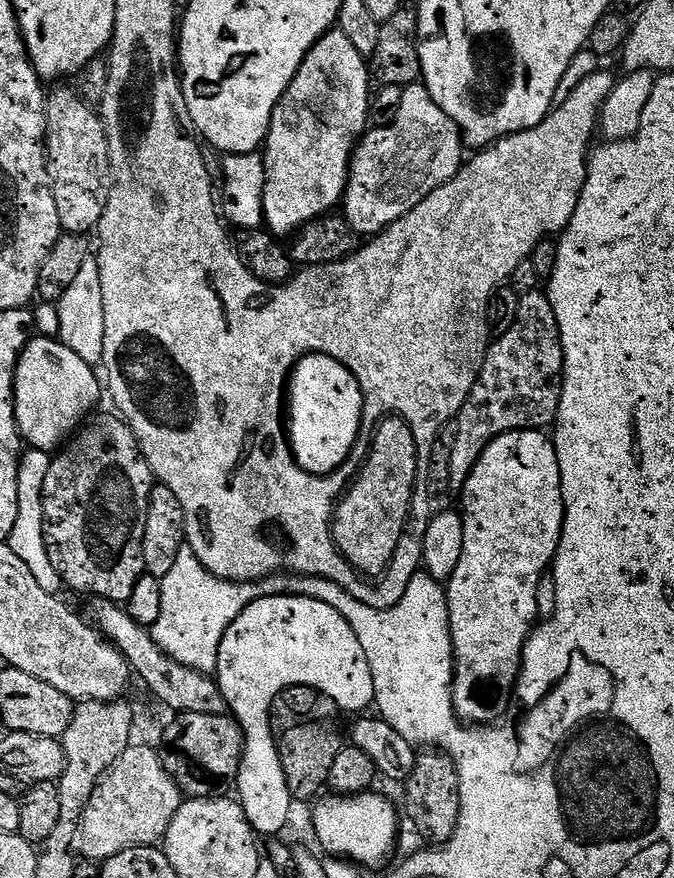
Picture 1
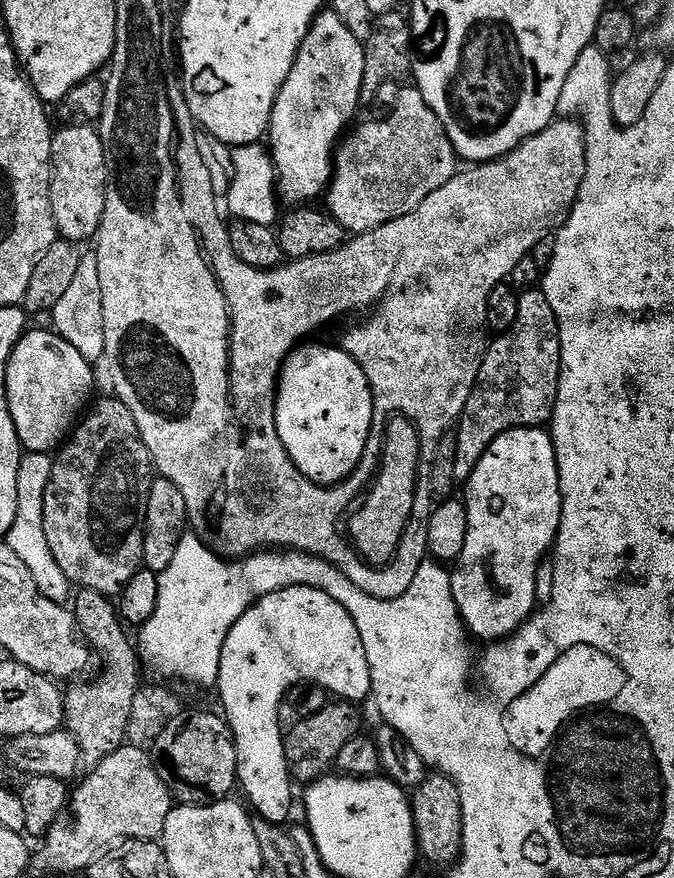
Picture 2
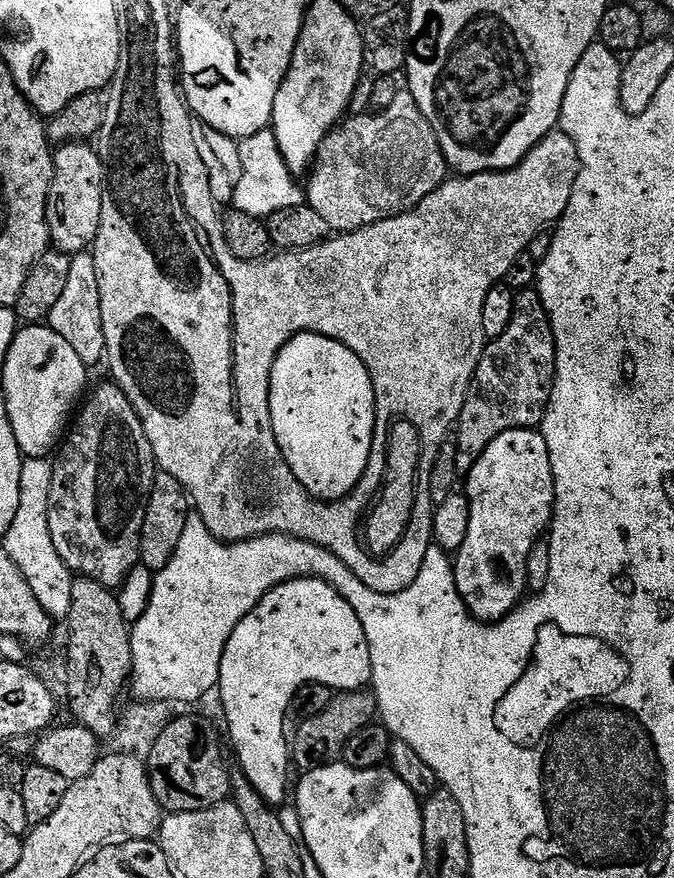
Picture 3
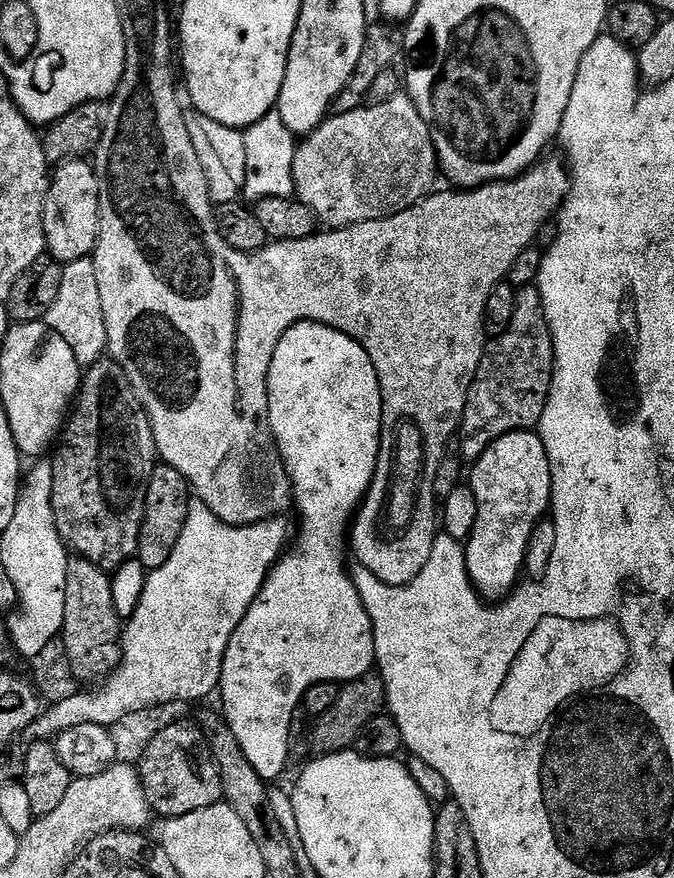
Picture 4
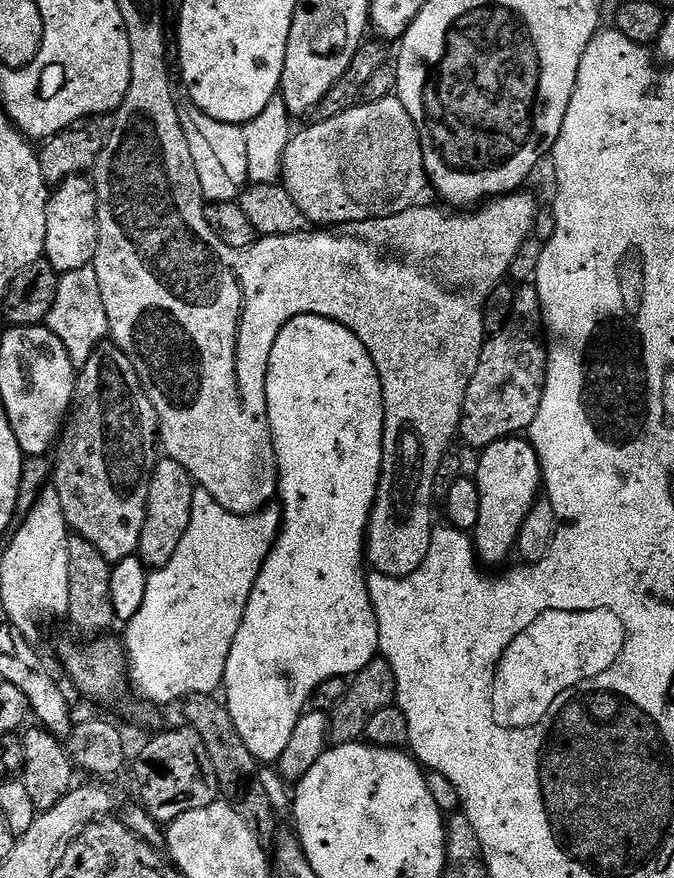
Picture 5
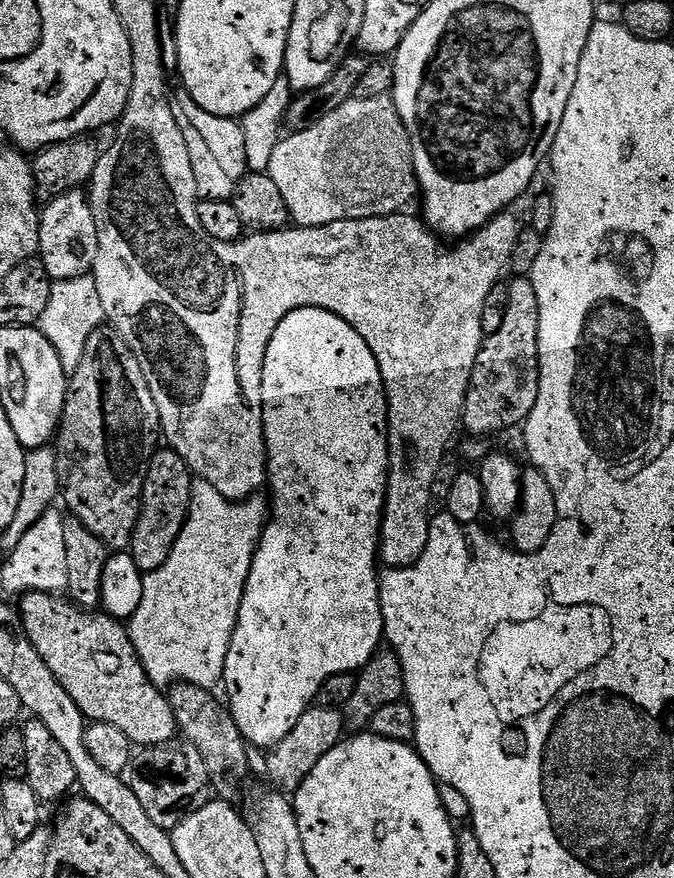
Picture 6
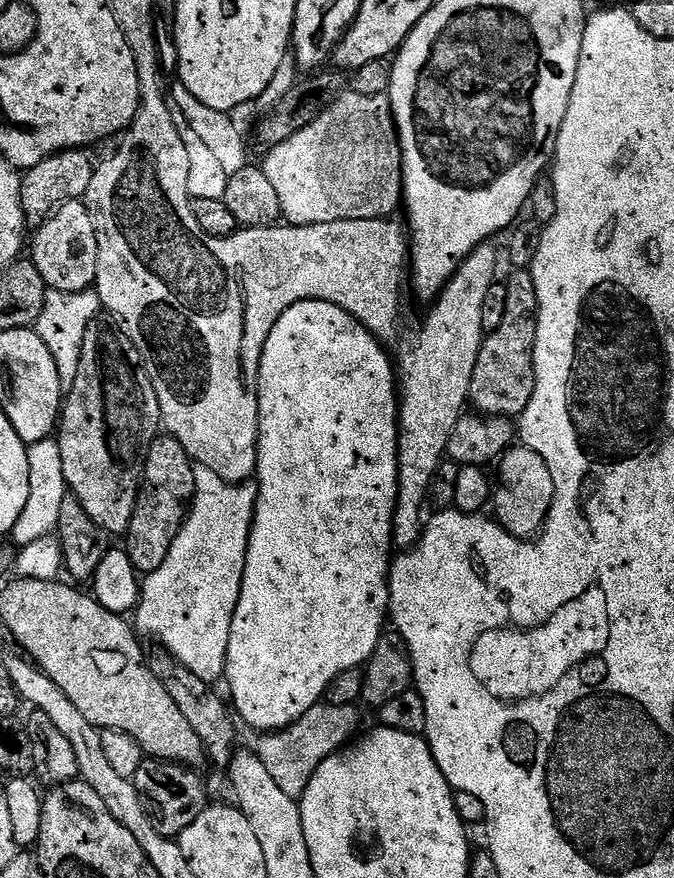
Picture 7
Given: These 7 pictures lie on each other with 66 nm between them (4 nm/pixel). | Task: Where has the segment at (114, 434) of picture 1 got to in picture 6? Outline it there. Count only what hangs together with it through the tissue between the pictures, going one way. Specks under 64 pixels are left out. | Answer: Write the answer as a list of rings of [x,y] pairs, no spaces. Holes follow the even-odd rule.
[[[101,326],[94,330],[94,334],[90,334],[86,350],[82,353],[82,363],[69,379],[68,397],[54,447],[62,500],[68,503],[72,511],[69,513],[110,550],[124,550],[132,543],[132,535],[140,517],[140,499],[144,493],[148,463],[161,440],[158,406],[154,402],[154,394],[150,394],[150,386],[146,386],[138,358],[134,358],[130,346],[126,346],[124,339],[111,326]]]

